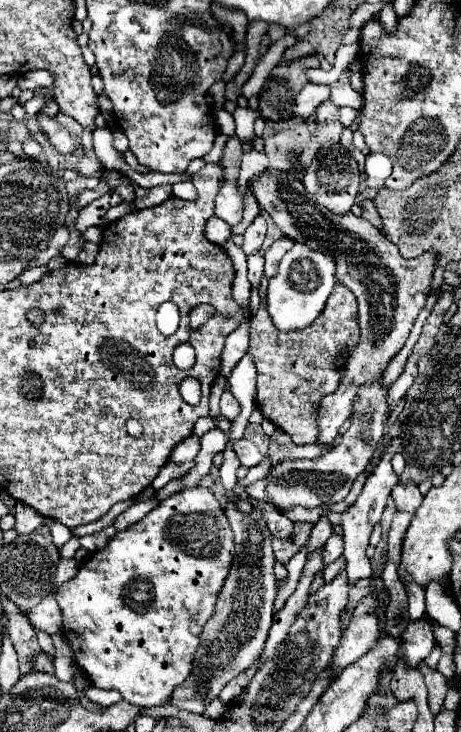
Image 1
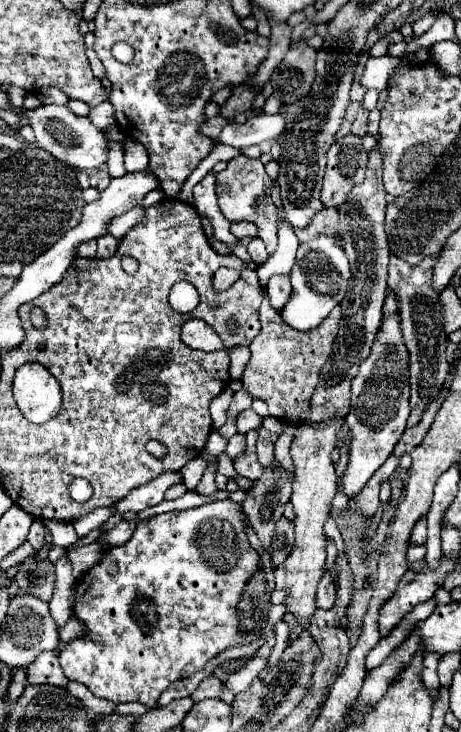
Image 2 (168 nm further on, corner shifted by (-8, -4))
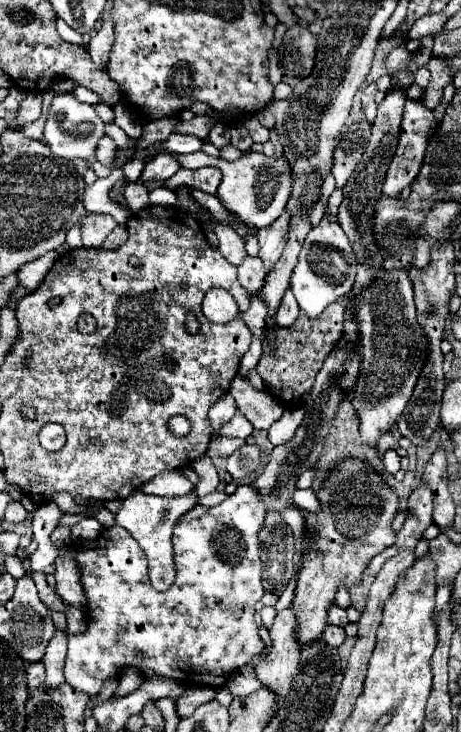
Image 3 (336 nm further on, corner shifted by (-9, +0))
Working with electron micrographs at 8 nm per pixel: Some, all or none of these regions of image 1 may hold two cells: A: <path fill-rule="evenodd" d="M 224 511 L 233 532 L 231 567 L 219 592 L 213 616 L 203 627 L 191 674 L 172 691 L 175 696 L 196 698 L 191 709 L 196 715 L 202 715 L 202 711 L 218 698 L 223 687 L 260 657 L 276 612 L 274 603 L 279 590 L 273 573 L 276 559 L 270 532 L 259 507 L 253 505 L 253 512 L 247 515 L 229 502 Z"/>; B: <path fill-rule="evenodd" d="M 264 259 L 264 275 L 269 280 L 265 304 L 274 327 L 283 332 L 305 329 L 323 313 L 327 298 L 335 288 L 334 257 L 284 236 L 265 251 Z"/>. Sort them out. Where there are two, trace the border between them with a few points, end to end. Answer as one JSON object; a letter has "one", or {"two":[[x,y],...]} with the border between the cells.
{"A":"one","B":{"two":[[296,242],[278,262],[273,276],[268,278]]}}

